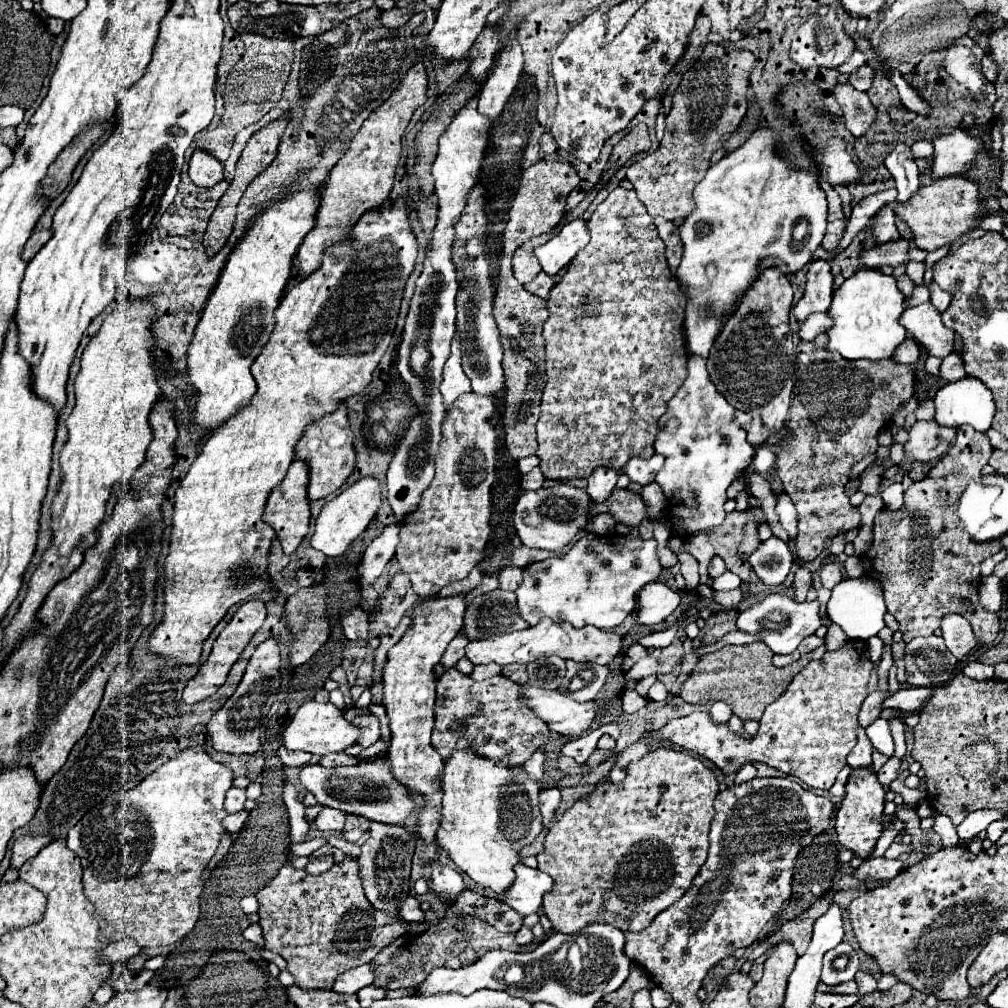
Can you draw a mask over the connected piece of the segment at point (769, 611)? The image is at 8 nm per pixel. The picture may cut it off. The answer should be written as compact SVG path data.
M768 595L766 599L758 601L754 607L742 611L738 615L738 629L746 631L750 635L760 635L760 639L774 651L780 655L786 653L794 653L796 647L800 645L800 641L812 633L816 633L816 629L822 625L822 617L820 617L820 603L818 601L804 601L804 603L796 603L794 599L786 597L786 595Z

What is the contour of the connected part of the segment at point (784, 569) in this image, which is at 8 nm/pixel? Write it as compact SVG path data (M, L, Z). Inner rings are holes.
M770 537L760 543L760 547L750 555L748 561L762 583L782 585L790 573L794 557L782 539Z

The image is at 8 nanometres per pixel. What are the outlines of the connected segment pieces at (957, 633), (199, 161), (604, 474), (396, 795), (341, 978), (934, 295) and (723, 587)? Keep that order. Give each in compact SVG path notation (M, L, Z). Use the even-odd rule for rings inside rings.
M954 613L942 619L942 637L946 641L946 647L956 659L970 655L978 645L978 639L974 637L970 623L962 615Z
M194 151L190 159L190 179L198 187L212 187L224 179L224 165L210 153Z
M598 467L590 477L588 477L588 495L592 501L600 503L608 499L608 495L614 491L618 481L618 471L610 467Z
M384 757L362 761L356 767L326 769L318 763L306 765L300 771L300 783L318 799L320 805L326 805L322 807L322 813L314 821L316 829L320 831L342 831L344 821L346 821L344 813L362 815L366 819L380 821L386 825L396 825L396 823L404 823L416 811L416 805L410 799L410 791L392 775L390 763ZM328 807L334 807L334 809L328 809Z
M366 963L366 965L354 967L354 969L344 971L342 975L338 975L336 981L334 981L332 991L340 993L340 995L354 995L362 987L370 985L372 981L374 981L374 969L372 969L372 965Z
M934 281L930 283L930 303L942 313L942 311L946 311L948 309L948 305L950 305L950 301L952 301L952 293L950 291L944 291L942 287L938 287Z
M726 571L712 583L712 587L714 587L714 589L720 589L720 591L728 591L728 589L740 587L740 583L742 583L742 581L740 581L740 578L736 574Z

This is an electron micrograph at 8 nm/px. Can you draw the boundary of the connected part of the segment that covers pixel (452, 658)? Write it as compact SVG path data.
M456 635L452 641L450 641L450 645L448 645L448 649L446 649L446 653L442 655L442 667L444 669L452 669L462 657L464 657L464 649L466 649L466 645L468 645L468 639L464 637L464 635Z

